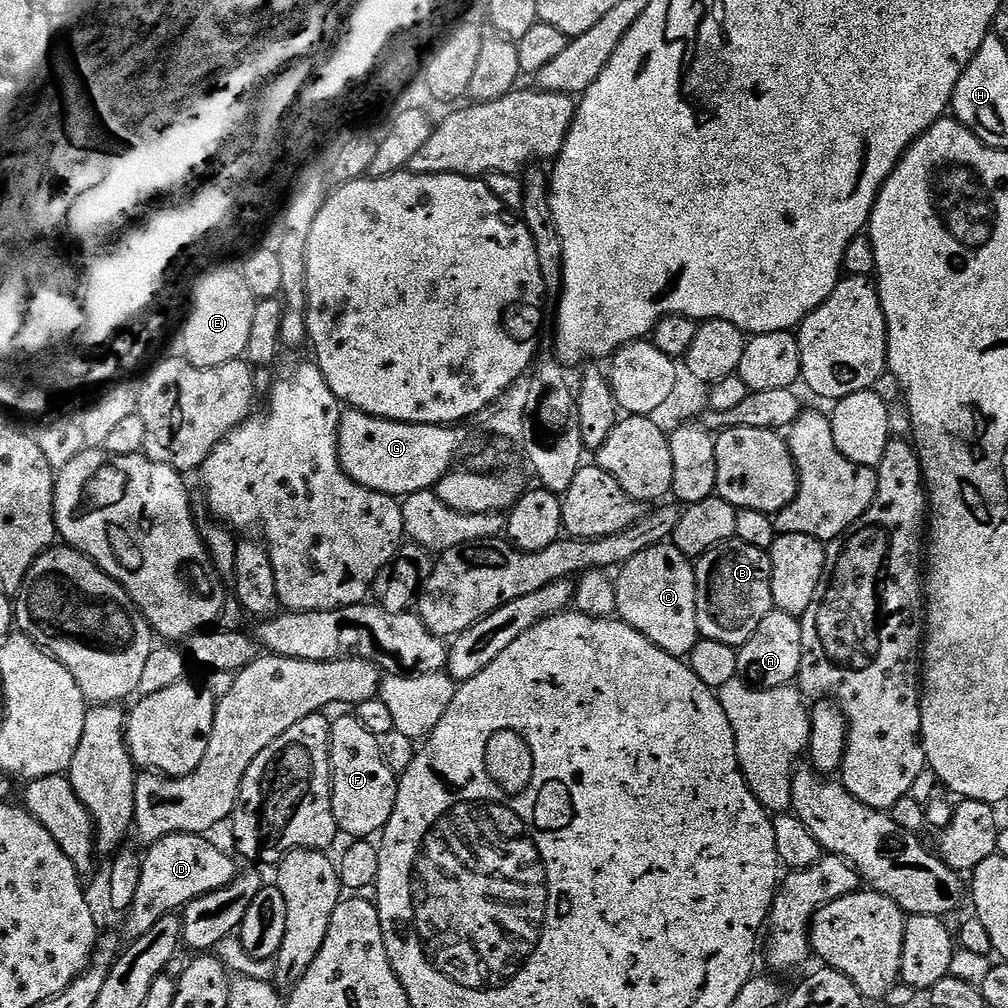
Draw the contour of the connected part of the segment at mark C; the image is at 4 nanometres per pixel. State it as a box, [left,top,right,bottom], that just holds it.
[614,542,701,658]

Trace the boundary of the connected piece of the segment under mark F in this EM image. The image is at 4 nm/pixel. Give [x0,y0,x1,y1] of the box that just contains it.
[328,715,398,838]

